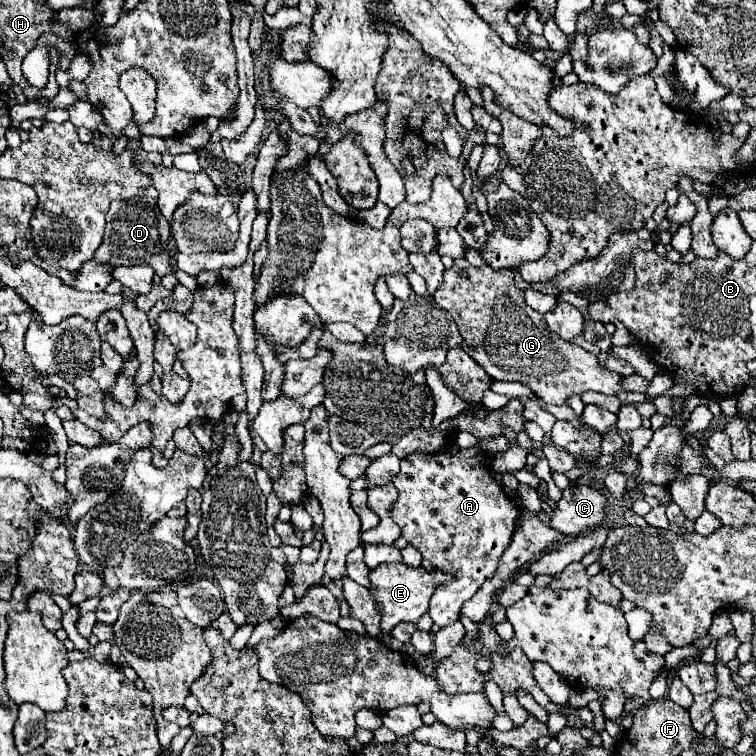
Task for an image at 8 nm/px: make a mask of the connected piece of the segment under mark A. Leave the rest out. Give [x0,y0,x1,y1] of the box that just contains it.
[390,447,520,627]

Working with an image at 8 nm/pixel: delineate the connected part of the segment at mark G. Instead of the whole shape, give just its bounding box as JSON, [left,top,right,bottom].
[432,259,626,405]

